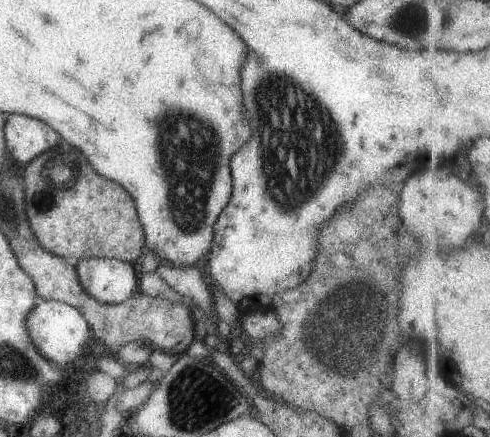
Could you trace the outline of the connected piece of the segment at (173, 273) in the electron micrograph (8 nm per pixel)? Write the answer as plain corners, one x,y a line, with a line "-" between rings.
160,262
155,268
155,273
170,287
178,292
181,296
186,296
196,304
202,312
201,320
194,326
196,337
208,339
204,334
204,324
209,321
203,318
203,314
209,313
210,307
213,308
211,301
211,293
204,285
202,274
195,265
191,267
177,267
168,264
168,262

